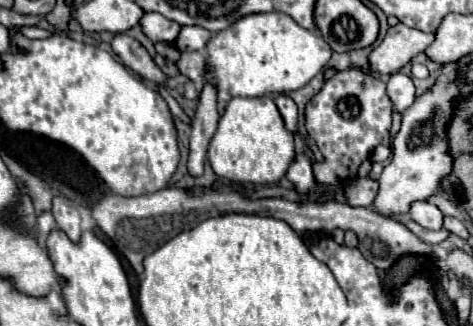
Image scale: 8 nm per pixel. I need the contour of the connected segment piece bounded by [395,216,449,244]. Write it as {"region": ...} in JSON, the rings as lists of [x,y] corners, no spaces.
{"region":[[[395,216],[397,220],[401,220],[419,240],[423,240],[423,242],[429,242],[429,244],[437,244],[437,242],[441,242],[441,240],[445,240],[447,238],[447,230],[439,230],[439,232],[433,232],[433,230],[427,230],[427,228],[423,228],[423,226],[419,226],[419,224],[415,224],[411,218],[405,218],[403,220],[403,216]]]}

